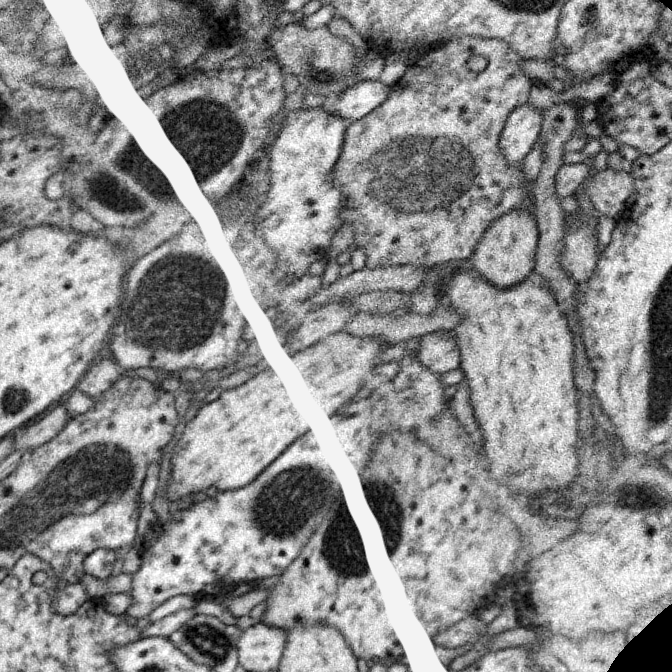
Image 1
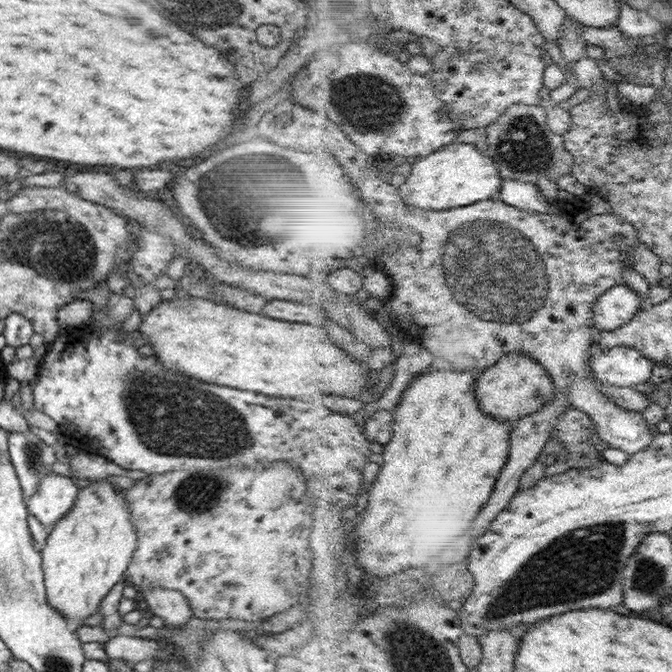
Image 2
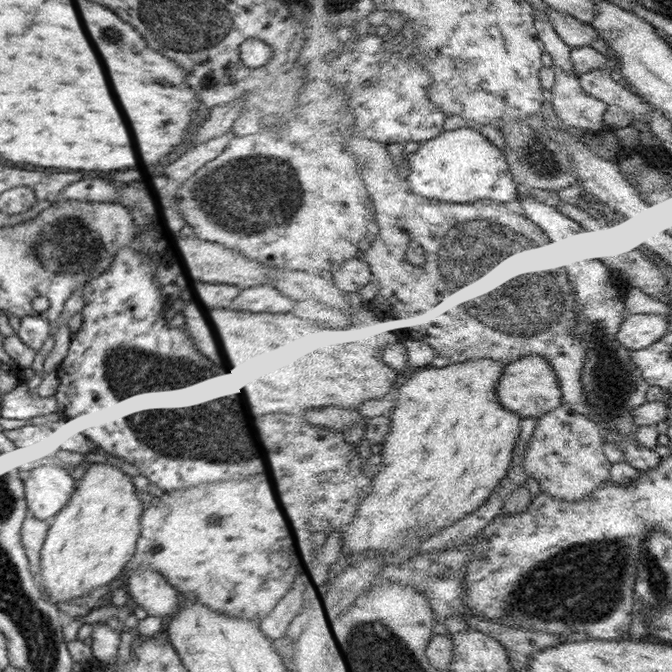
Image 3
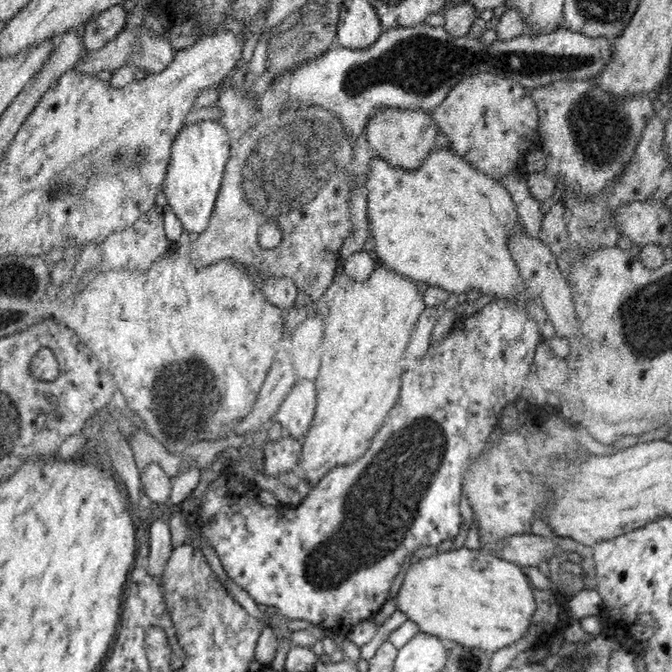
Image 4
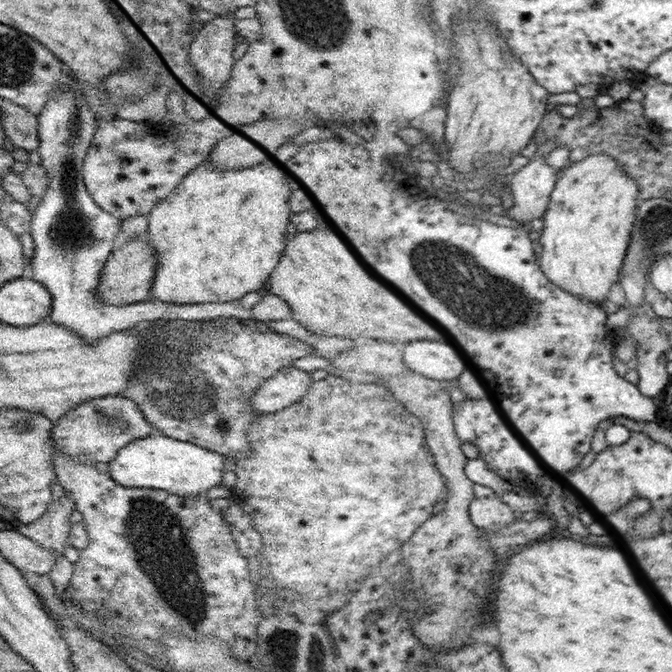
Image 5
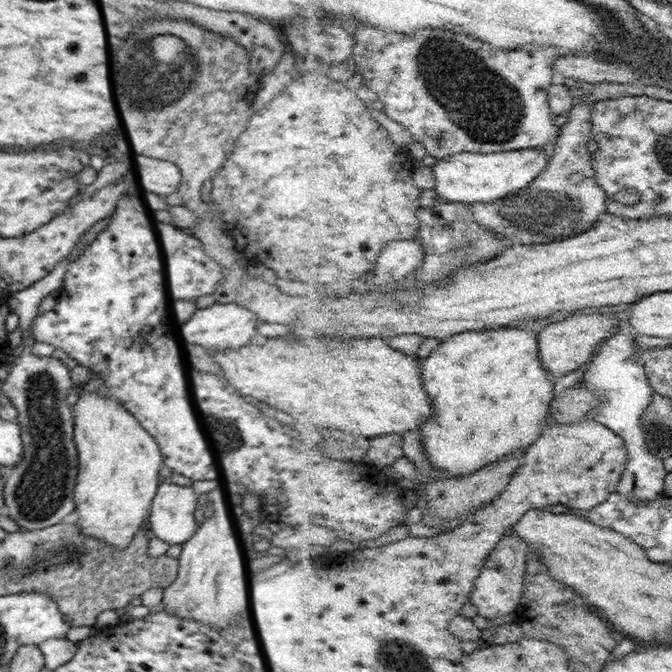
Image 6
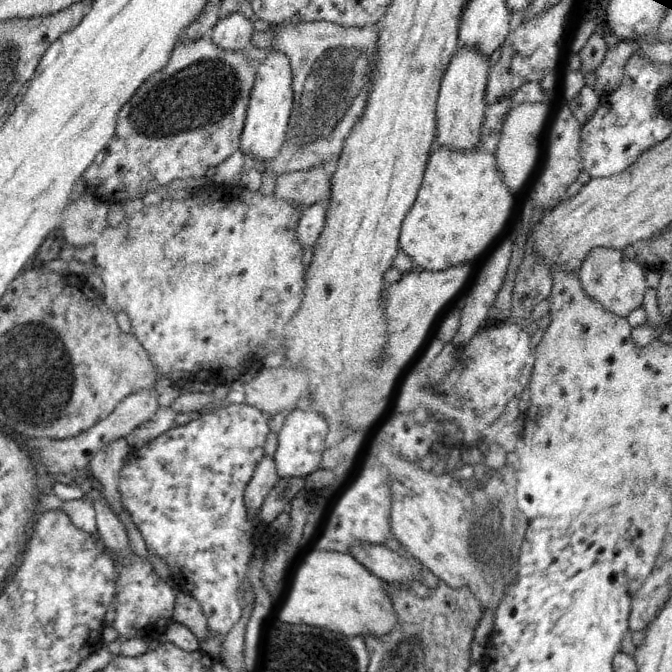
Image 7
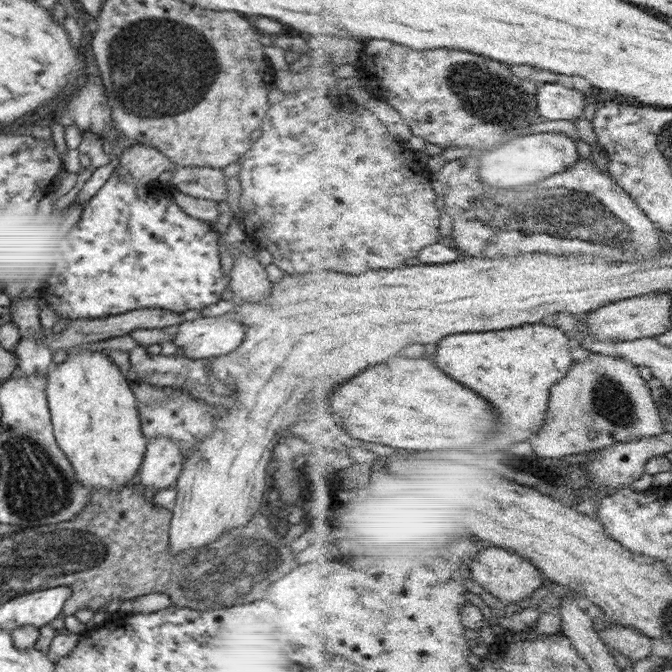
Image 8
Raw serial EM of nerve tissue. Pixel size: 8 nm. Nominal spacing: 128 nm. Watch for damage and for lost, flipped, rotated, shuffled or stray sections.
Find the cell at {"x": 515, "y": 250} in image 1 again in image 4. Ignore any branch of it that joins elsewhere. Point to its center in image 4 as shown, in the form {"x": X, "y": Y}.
{"x": 404, "y": 134}

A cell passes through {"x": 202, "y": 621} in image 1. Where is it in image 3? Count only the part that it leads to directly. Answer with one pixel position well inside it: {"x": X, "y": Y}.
{"x": 28, "y": 436}

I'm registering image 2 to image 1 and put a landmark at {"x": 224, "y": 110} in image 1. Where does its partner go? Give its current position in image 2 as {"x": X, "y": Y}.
{"x": 414, "y": 105}

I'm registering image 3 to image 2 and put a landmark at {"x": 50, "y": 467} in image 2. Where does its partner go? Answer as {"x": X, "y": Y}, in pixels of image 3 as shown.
{"x": 59, "y": 471}

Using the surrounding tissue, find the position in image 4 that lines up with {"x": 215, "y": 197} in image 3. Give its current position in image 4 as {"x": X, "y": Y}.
{"x": 183, "y": 428}

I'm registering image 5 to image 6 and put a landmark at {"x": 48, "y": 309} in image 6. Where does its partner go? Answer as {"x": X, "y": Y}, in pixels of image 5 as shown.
{"x": 624, "y": 415}

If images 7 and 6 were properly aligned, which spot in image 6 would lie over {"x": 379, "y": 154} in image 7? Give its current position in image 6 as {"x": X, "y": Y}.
{"x": 510, "y": 284}

